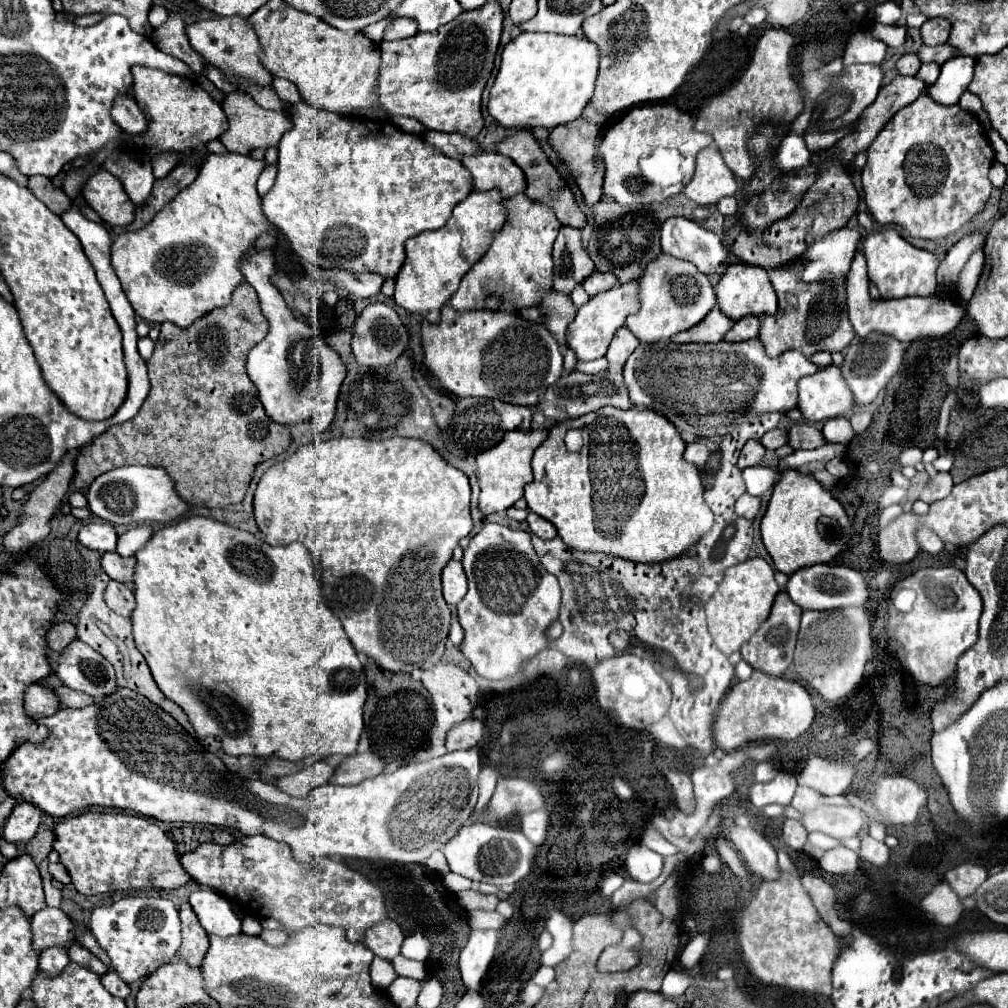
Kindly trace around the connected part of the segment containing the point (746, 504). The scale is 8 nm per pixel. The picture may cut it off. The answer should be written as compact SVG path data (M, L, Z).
M743 494L735 504L735 512L739 516L749 518L749 520L753 520L757 516L759 508L761 508L761 500L757 496L751 496L751 494Z

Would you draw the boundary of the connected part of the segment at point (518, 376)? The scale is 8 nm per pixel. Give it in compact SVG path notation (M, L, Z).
M451 306L441 308L439 324L421 324L425 366L455 396L499 398L509 404L535 406L537 398L563 372L563 354L543 324L523 320L517 314L475 310L459 314Z

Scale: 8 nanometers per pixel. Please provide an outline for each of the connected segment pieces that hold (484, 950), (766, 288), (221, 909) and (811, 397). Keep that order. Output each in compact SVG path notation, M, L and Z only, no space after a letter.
M473 930L471 932L469 942L465 944L459 956L461 978L469 990L475 990L481 986L481 980L487 974L489 964L493 960L495 948L497 948L495 930Z
M741 262L729 264L725 268L725 274L721 276L721 280L715 286L715 294L717 294L719 308L733 320L739 320L747 314L761 316L761 314L775 314L777 312L777 294L775 294L775 288L771 286L767 270L753 268L749 264L741 264Z
M197 890L189 896L189 904L195 910L201 926L207 930L207 934L231 936L241 932L241 920L223 896L211 890Z
M827 366L799 380L799 404L805 420L829 420L837 416L849 416L853 412L853 392L849 390L841 368Z

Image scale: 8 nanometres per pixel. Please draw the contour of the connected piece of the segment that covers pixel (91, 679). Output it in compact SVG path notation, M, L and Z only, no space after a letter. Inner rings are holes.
M79 638L71 642L71 648L61 650L55 674L65 686L93 698L107 696L117 688L113 666Z

